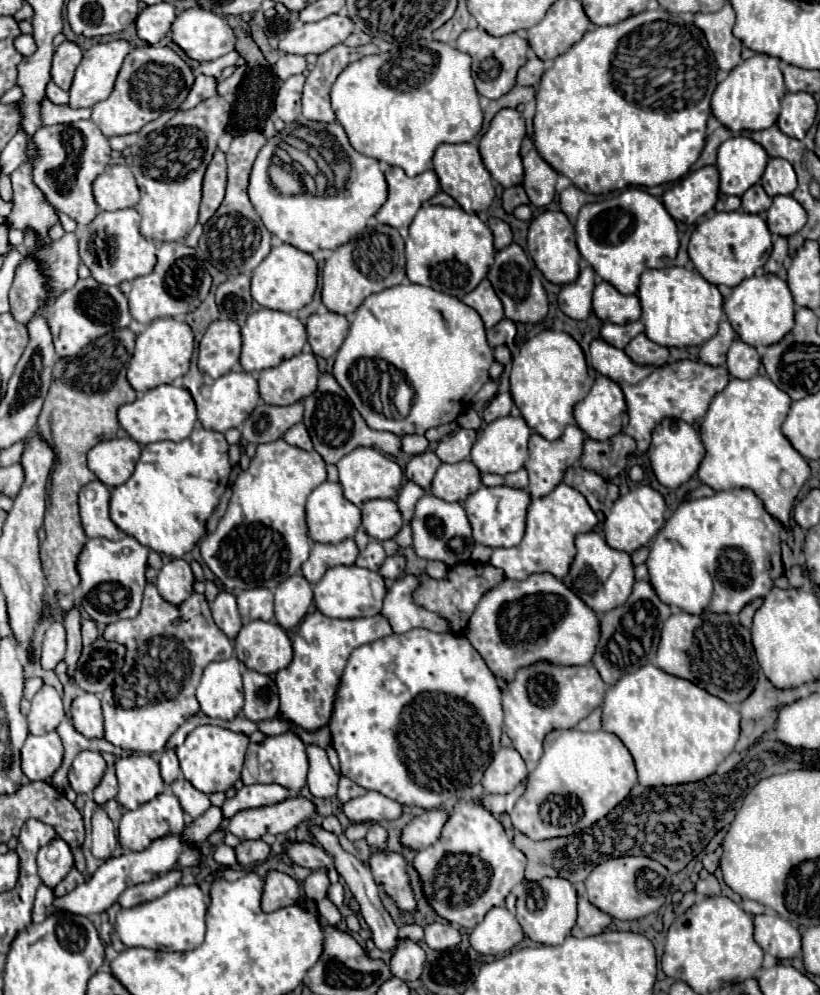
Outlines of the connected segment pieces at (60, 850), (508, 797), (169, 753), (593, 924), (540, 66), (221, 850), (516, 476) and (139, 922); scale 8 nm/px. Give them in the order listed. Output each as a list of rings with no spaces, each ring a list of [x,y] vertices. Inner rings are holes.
[[[54,838],[38,852],[38,874],[48,888],[54,888],[74,866],[70,846],[62,838]]]
[[[525,780],[518,786],[518,792],[512,791],[508,794],[486,794],[486,792],[484,792],[484,794],[478,798],[478,802],[480,802],[490,814],[500,816],[500,814],[508,813],[513,809],[515,802],[524,794],[526,786],[527,781]]]
[[[164,750],[160,754],[160,770],[162,770],[162,778],[166,786],[170,786],[176,778],[180,778],[180,766],[178,766],[178,758],[174,750]]]
[[[578,898],[578,920],[576,926],[572,928],[572,934],[576,938],[586,938],[586,936],[596,936],[602,934],[610,926],[612,918],[592,906],[586,898]]]
[[[530,52],[530,58],[528,58],[528,62],[520,68],[520,72],[518,72],[518,80],[516,80],[516,84],[518,86],[538,86],[540,84],[540,78],[542,78],[542,74],[544,74],[544,70],[546,70],[546,64],[534,54],[534,52]]]
[[[226,844],[216,846],[216,850],[214,850],[214,860],[216,860],[218,864],[222,864],[222,866],[236,866],[236,864],[238,864],[234,848],[230,848],[230,846],[226,846]]]
[[[520,468],[518,472],[506,474],[504,478],[506,478],[506,486],[510,486],[510,488],[520,488],[520,490],[524,490],[524,488],[528,486],[528,474],[526,474],[524,468]]]
[[[192,884],[192,886],[176,886],[162,898],[156,898],[152,902],[138,904],[134,908],[122,908],[116,914],[116,932],[122,940],[124,946],[144,946],[144,948],[154,948],[154,950],[192,950],[202,944],[204,934],[206,934],[206,900],[202,890]]]

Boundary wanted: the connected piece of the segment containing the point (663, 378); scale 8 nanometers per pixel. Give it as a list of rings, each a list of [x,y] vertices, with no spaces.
[[[594,340],[590,344],[590,362],[596,372],[618,382],[624,392],[630,416],[630,422],[624,432],[632,436],[638,444],[636,452],[630,456],[642,456],[648,450],[650,436],[664,418],[678,418],[688,424],[694,424],[696,420],[704,418],[714,394],[724,390],[730,380],[726,366],[710,366],[694,360],[678,360],[668,362],[664,366],[642,366],[632,362],[624,350],[614,348],[604,340]]]

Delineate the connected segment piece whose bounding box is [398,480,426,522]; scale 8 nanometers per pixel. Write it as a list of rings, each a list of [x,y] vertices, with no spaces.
[[[408,480],[408,482],[404,484],[404,488],[402,488],[400,496],[398,496],[398,508],[400,508],[402,516],[404,516],[404,522],[408,522],[408,520],[412,518],[414,506],[416,506],[416,502],[418,502],[424,494],[426,494],[426,490],[420,488],[416,482]]]

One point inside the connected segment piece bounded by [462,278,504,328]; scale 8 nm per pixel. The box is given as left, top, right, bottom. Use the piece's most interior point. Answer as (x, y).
(483, 299)

